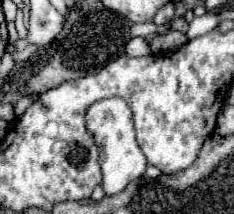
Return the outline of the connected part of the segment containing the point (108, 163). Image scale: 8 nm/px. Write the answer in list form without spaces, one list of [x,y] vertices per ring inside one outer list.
[[[119,97],[101,99],[89,107],[85,119],[87,119],[87,131],[95,139],[95,145],[99,147],[99,167],[103,171],[103,189],[107,195],[117,195],[131,181],[141,177],[147,167],[147,159],[141,153],[136,140],[131,109]]]

